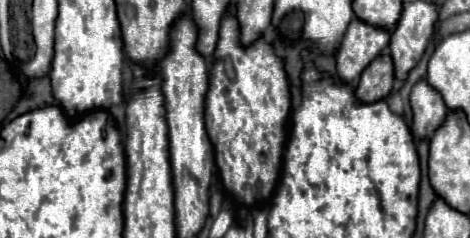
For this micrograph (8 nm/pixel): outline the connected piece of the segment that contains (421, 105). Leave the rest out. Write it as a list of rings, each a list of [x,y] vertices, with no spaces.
[[[423,78],[411,90],[413,124],[411,130],[417,138],[429,138],[435,128],[445,120],[447,106],[441,94]]]

